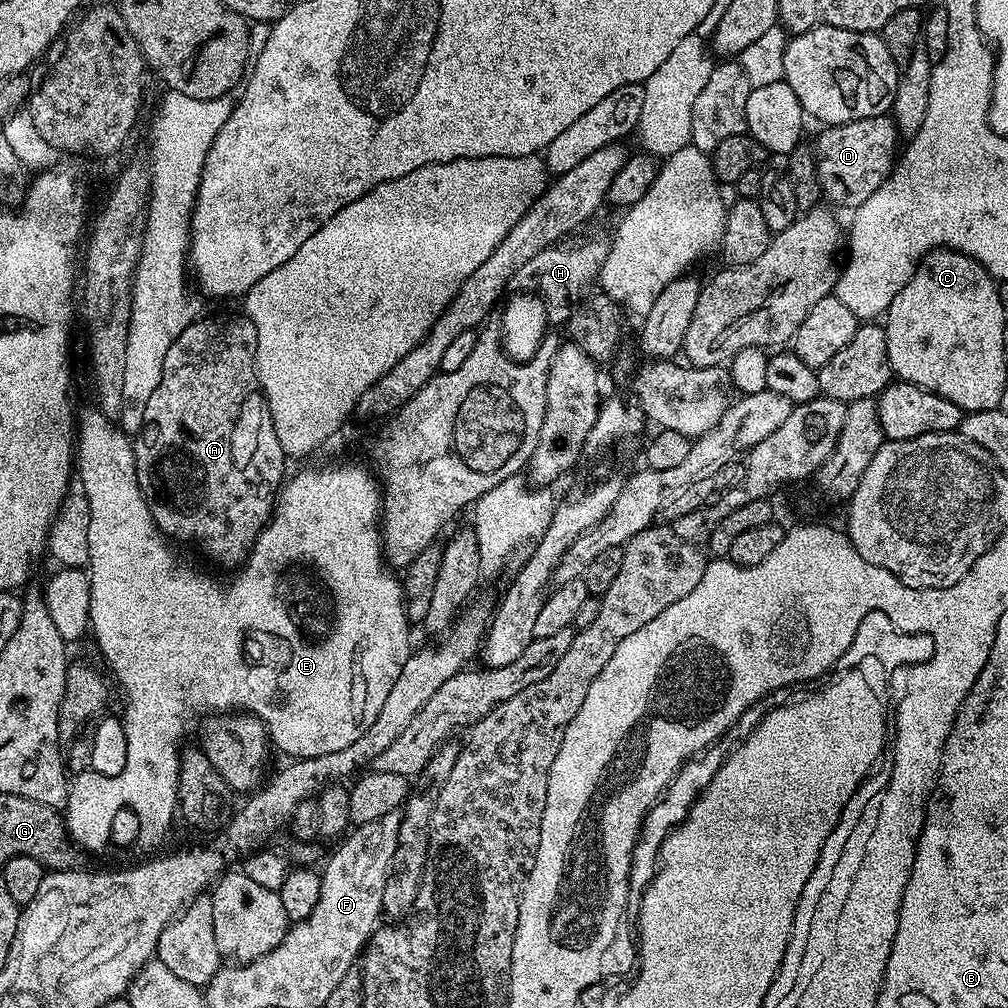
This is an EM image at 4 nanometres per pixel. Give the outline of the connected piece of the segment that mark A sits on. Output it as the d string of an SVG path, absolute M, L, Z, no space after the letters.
M205 315L203 318L197 318L182 330L181 334L177 336L177 340L166 352L161 382L154 390L154 394L149 395L144 425L134 440L134 447L138 453L138 464L146 473L146 484L150 489L151 499L148 501L148 509L160 531L173 541L175 541L174 539L189 540L190 543L197 544L214 563L221 564L224 568L233 568L233 570L239 569L252 555L252 547L255 546L256 539L272 519L276 501L286 480L286 475L284 476L286 457L278 442L278 434L274 430L274 422L268 409L268 400L264 396L263 388L260 387L260 377L256 375L258 330L254 330L254 322L250 322L247 315L239 315L208 317Z

